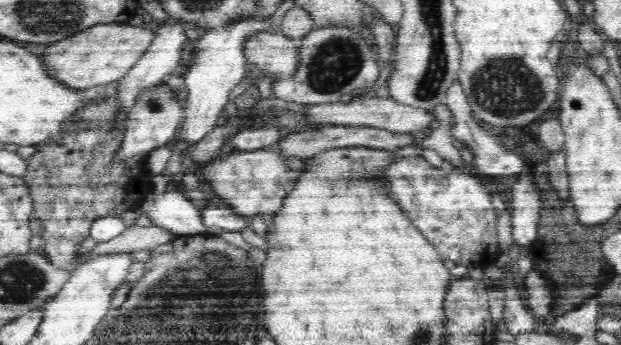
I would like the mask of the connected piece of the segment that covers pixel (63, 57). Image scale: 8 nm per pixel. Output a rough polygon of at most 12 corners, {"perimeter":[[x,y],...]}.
{"perimeter":[[92,26],[47,43],[42,71],[83,92],[121,79],[148,26]]}

